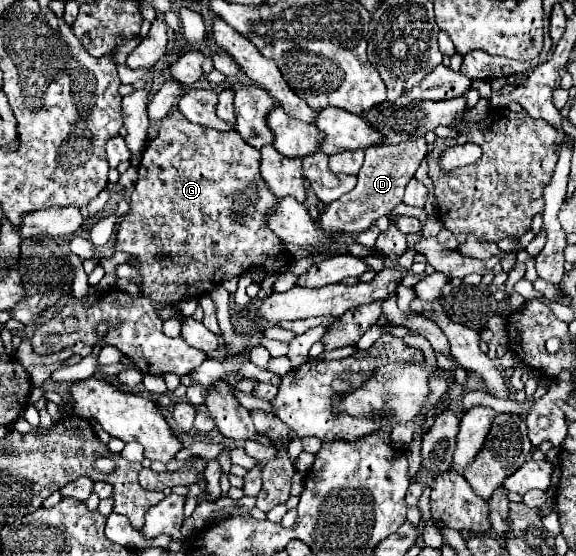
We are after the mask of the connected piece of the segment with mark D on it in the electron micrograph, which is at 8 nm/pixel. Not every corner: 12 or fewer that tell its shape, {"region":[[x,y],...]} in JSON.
{"region":[[423,138],[373,146],[317,230],[365,232],[403,202]]}

